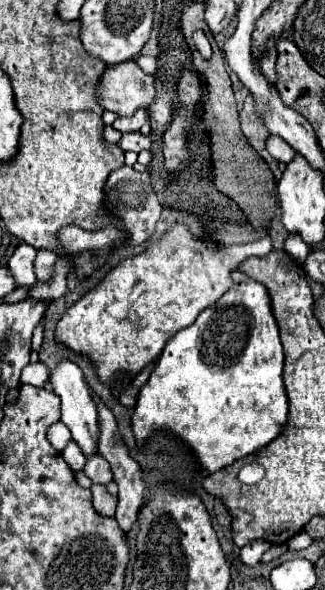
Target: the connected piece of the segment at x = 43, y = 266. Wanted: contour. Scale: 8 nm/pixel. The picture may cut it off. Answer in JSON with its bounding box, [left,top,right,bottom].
[33,250,57,280]

